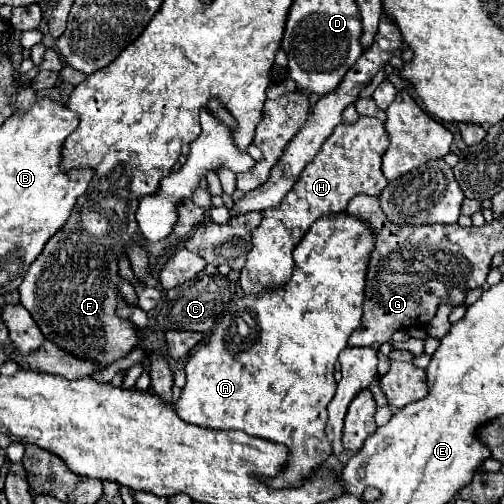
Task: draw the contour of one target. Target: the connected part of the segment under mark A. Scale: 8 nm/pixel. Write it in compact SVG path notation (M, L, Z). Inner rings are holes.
M345 212L319 218L303 236L303 276L291 278L287 290L265 288L257 296L243 294L231 312L227 312L211 332L205 346L189 356L185 374L187 384L181 400L175 404L179 418L189 424L213 430L243 430L245 434L285 444L289 448L289 468L271 478L273 488L299 486L317 466L332 454L323 428L327 422L327 404L335 395L333 366L349 336L361 326L361 304L365 302L365 272L369 252L377 236L365 220L345 216Z

